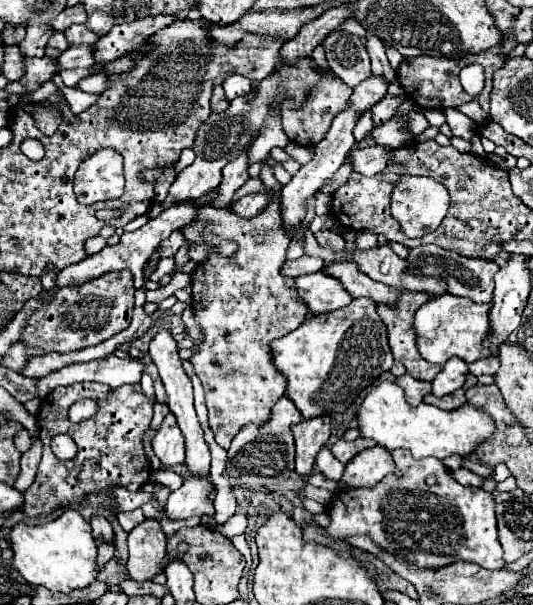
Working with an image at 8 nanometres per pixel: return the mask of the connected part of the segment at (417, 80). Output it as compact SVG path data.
M501 44L493 48L489 48L487 52L481 52L481 54L471 54L471 56L465 56L463 60L447 60L447 58L431 58L431 56L419 56L415 60L403 60L399 70L397 70L397 76L399 76L399 82L407 94L407 98L417 104L419 108L435 108L435 110L443 110L443 108L457 108L459 104L465 104L469 100L473 100L469 94L463 92L461 84L459 84L459 72L461 68L469 66L469 64L481 64L485 68L485 88L483 92L477 96L477 102L479 106L489 112L489 94L491 94L491 76L493 72L499 68L499 64L503 64L503 56L499 54L501 50Z

